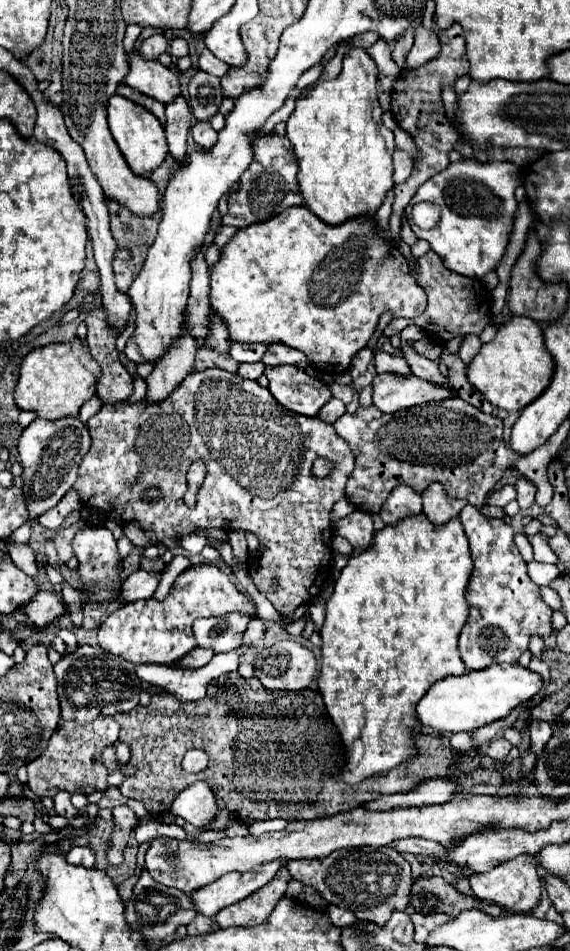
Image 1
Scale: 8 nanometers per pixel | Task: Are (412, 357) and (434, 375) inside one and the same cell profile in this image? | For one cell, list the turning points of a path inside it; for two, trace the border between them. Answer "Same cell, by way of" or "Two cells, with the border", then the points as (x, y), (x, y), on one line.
Same cell, by way of (430, 369)

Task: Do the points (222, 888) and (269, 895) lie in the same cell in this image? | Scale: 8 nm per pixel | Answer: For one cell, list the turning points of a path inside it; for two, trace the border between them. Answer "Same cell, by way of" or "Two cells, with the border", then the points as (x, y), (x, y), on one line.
Two cells, with the border (215, 915), (221, 909), (230, 907), (242, 901), (245, 897), (250, 897), (253, 893), (259, 892), (259, 889), (270, 884), (281, 870)

